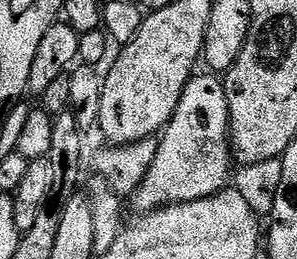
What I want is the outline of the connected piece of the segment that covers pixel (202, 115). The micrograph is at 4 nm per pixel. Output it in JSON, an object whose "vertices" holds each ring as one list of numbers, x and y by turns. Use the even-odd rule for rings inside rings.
{"vertices":[[196,74,191,77,190,82,185,86,185,90,181,94,181,102,177,106,177,110,173,114,171,121,167,123,166,128,163,129,161,135,158,137,159,149,156,152,156,157,153,159,152,165,149,166,148,173,145,174,143,180,137,186,134,193,129,197,129,203,136,208,136,213,146,214,148,212,155,212,158,208,163,208,166,204,180,204,183,201,200,200,205,196,212,196,217,192,222,192,228,187,227,179,229,181,233,176,233,167,231,168,231,160,233,161,233,145,231,142,231,115,229,114,229,102,227,101,227,90,224,81,218,75]]}

